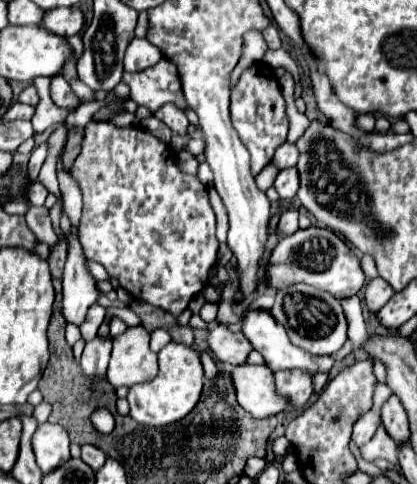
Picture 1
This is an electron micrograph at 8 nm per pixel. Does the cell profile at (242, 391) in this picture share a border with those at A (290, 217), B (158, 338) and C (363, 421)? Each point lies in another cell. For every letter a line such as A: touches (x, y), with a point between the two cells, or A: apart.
A: apart
B: apart
C: apart

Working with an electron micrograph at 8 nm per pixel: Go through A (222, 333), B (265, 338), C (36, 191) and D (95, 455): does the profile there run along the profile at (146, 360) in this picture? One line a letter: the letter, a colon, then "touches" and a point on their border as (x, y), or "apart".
A: apart
B: apart
C: apart
D: apart

